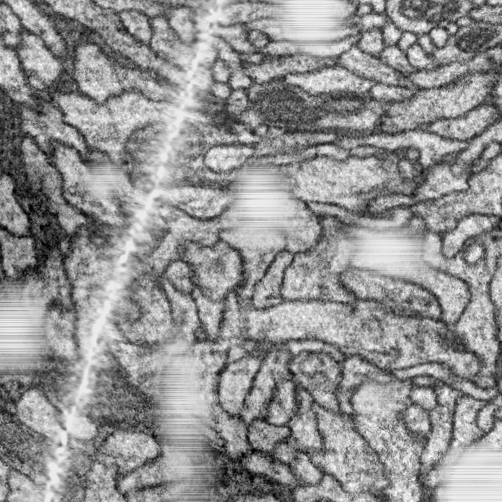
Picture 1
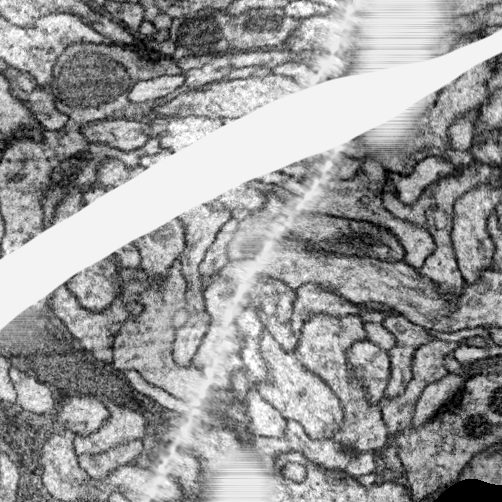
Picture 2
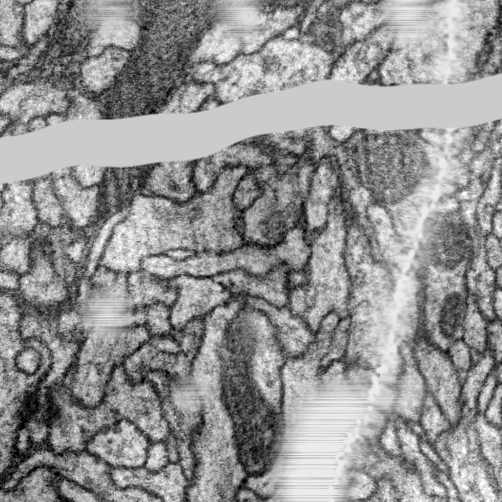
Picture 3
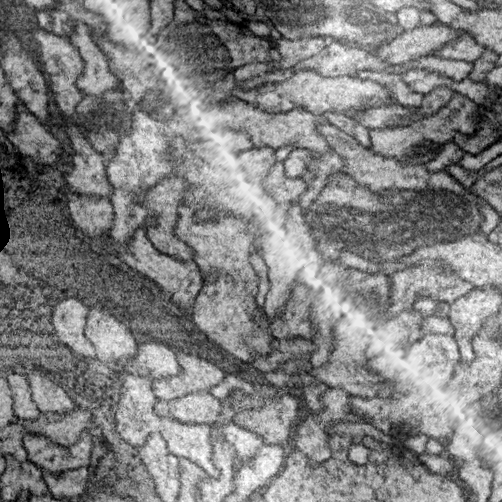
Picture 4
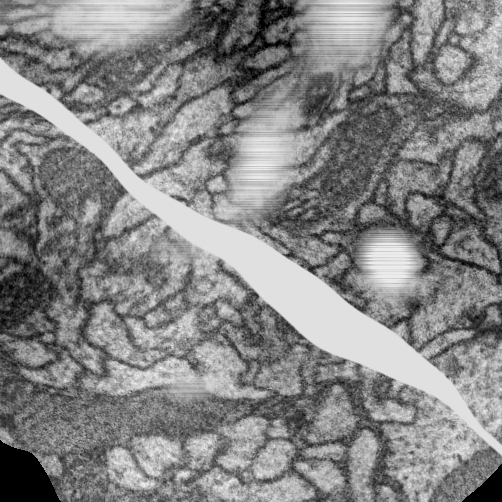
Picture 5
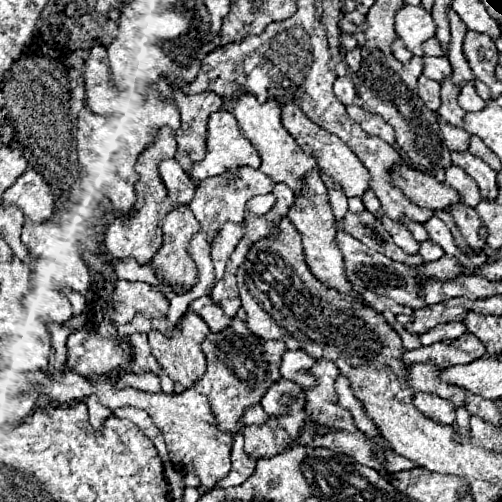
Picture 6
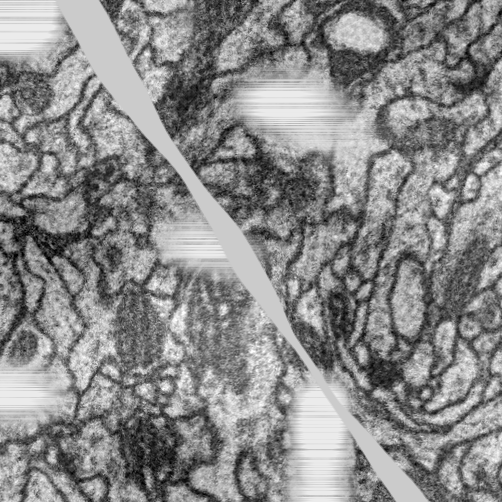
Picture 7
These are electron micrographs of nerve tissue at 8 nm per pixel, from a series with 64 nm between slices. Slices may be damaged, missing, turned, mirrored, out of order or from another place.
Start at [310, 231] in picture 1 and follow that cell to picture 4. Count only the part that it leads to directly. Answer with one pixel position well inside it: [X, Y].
[299, 129]

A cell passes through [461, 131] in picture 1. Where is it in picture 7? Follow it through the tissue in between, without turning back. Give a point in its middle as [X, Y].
[416, 368]

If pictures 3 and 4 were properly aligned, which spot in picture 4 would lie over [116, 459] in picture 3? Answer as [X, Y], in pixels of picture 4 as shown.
[449, 363]

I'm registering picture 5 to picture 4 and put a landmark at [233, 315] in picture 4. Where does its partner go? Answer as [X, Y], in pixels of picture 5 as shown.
[241, 369]

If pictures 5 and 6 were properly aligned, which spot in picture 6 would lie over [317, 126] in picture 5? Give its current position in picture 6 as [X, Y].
[355, 287]

